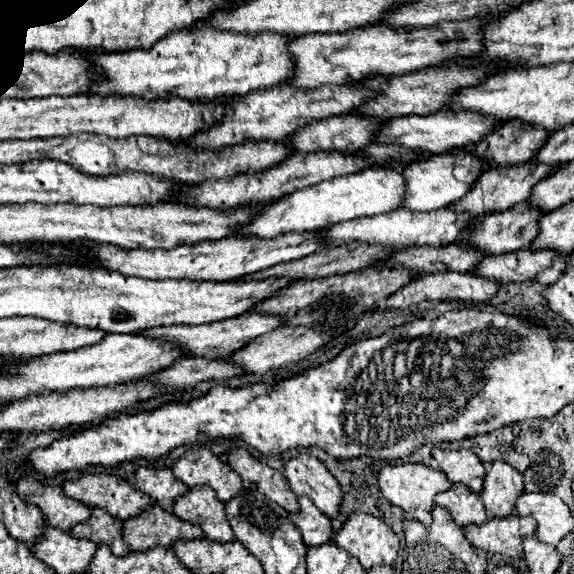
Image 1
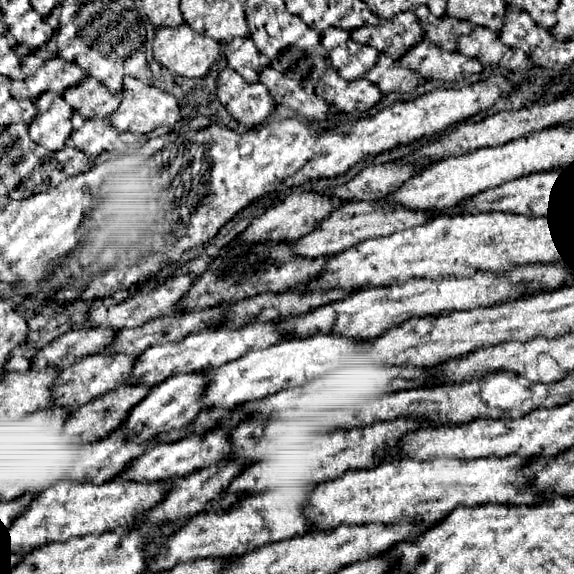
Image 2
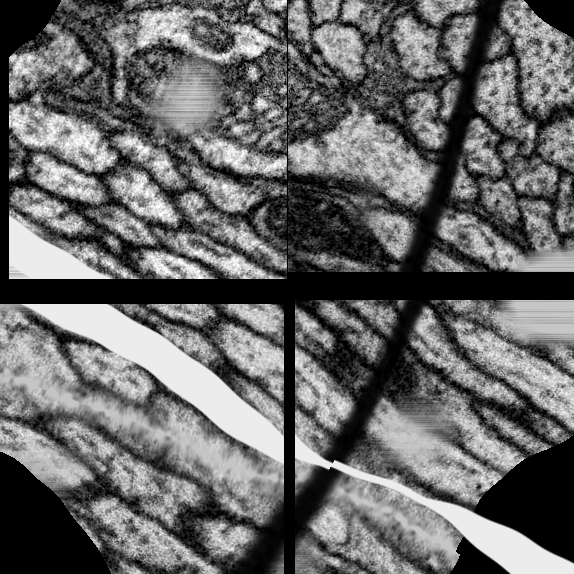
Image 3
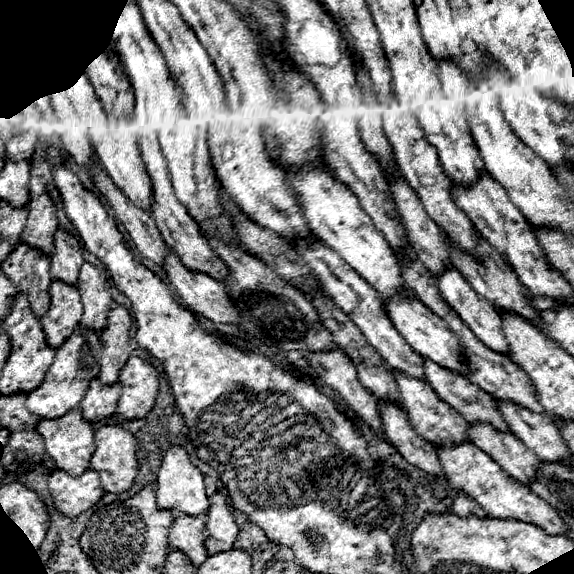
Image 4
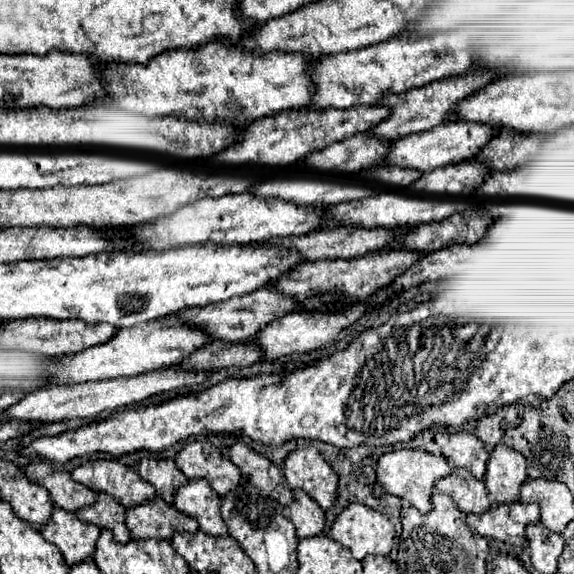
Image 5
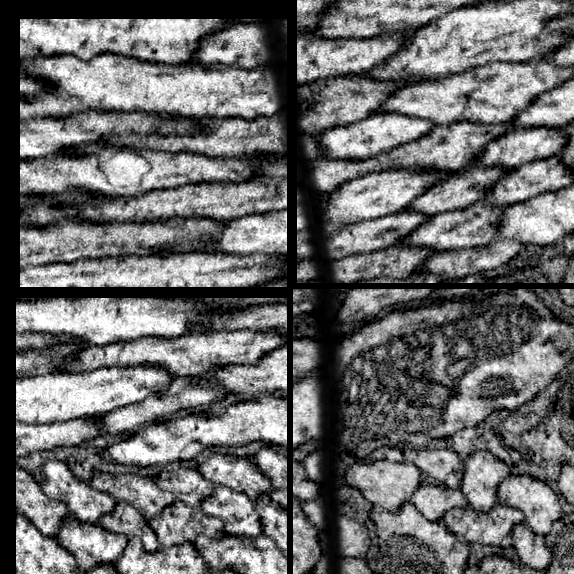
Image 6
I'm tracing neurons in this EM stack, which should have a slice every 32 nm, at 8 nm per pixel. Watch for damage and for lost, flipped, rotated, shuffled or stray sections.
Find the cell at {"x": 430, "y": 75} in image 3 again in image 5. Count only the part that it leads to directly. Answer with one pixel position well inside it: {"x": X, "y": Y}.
{"x": 367, "y": 532}

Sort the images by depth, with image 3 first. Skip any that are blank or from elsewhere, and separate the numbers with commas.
3, 6, 4, 2, 1, 5

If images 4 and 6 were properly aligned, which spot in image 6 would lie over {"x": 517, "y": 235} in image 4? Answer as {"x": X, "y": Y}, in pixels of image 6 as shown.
{"x": 319, "y": 51}

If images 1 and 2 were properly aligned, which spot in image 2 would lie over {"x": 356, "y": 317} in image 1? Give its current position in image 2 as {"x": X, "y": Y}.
{"x": 213, "y": 261}

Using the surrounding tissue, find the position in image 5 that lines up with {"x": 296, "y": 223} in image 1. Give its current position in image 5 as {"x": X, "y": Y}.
{"x": 286, "y": 194}

